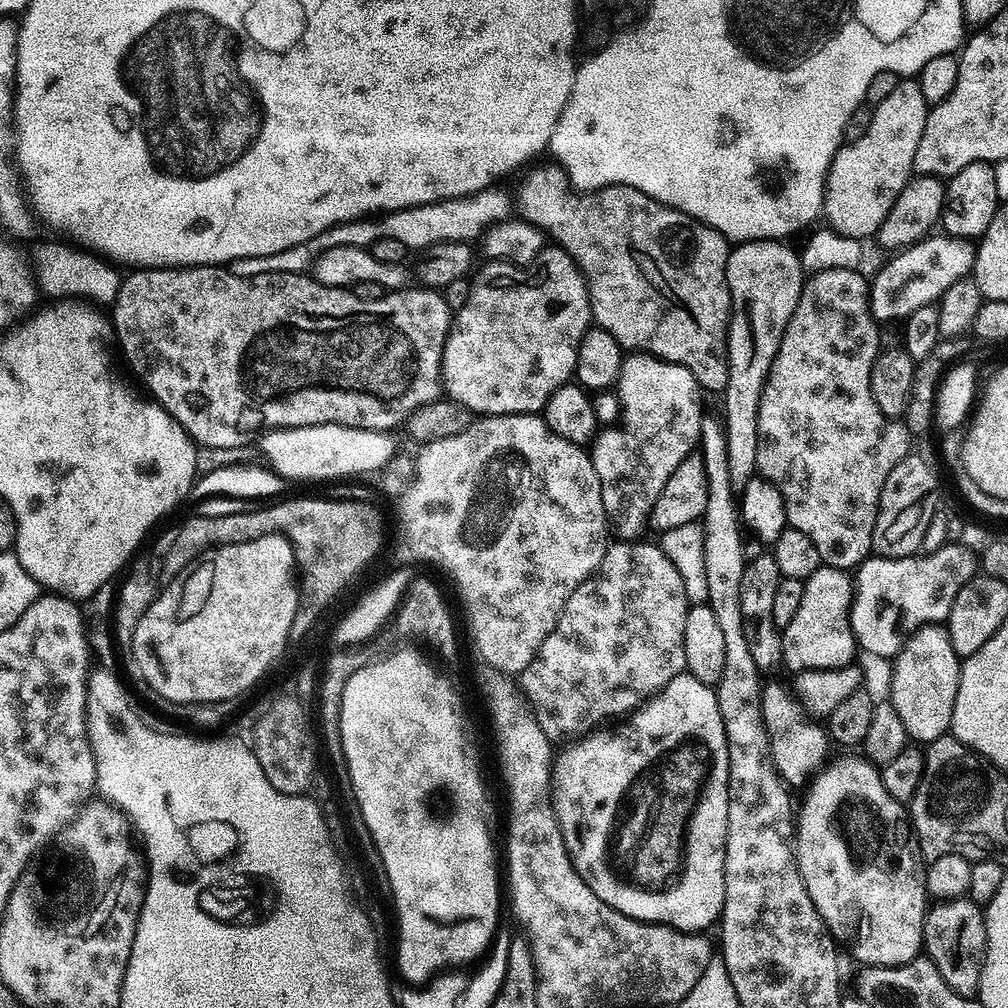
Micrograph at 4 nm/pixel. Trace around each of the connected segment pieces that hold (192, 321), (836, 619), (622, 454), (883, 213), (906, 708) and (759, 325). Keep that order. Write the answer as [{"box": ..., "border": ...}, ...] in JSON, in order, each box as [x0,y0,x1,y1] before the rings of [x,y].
[{"box":[110,264,454,448],"border":[[[203,264],[202,266],[194,266],[193,268],[141,268],[132,270],[127,273],[120,282],[120,289],[116,295],[116,300],[110,306],[110,319],[114,329],[114,340],[124,351],[124,356],[128,359],[128,364],[132,367],[132,372],[149,388],[151,399],[165,408],[173,416],[182,427],[184,427],[189,436],[197,445],[209,448],[210,446],[226,446],[227,448],[243,448],[251,445],[261,434],[269,430],[277,430],[279,428],[302,428],[304,426],[314,426],[315,424],[341,424],[346,428],[369,428],[375,432],[386,432],[396,430],[403,425],[409,415],[419,407],[427,403],[441,399],[442,381],[440,379],[440,363],[442,362],[442,354],[446,346],[446,338],[448,332],[452,328],[452,317],[454,312],[448,308],[444,301],[443,295],[439,291],[423,286],[405,286],[399,290],[385,291],[384,295],[367,300],[366,298],[358,298],[347,288],[331,288],[325,284],[320,284],[311,275],[304,272],[267,272],[266,274],[258,274],[257,276],[239,276],[224,266],[215,264]]]},{"box":[780,566,858,674],"border":[[[822,566],[818,570],[814,570],[814,574],[810,574],[810,578],[804,581],[804,589],[802,590],[802,602],[798,605],[798,610],[794,613],[794,619],[790,621],[790,626],[786,626],[780,633],[782,638],[782,654],[784,655],[784,668],[789,673],[795,674],[805,672],[806,670],[830,670],[831,668],[845,668],[846,665],[853,663],[852,655],[858,652],[856,643],[856,635],[852,632],[852,597],[854,595],[854,580],[851,575],[843,568],[830,568]]]},{"box":[590,352,706,542],"border":[[[646,352],[625,355],[614,385],[615,392],[620,399],[620,425],[617,428],[601,427],[591,441],[590,455],[598,474],[598,482],[602,486],[602,506],[608,515],[611,531],[615,535],[617,532],[621,541],[632,542],[643,537],[640,535],[643,534],[644,527],[649,527],[654,502],[658,502],[662,486],[670,482],[670,474],[674,474],[683,460],[697,451],[696,444],[701,443],[700,427],[706,409],[700,401],[700,383],[694,378],[694,374],[690,374],[690,370],[686,370],[686,366],[660,360]]]},{"box":[822,78,929,242],"border":[[[912,78],[901,79],[896,89],[872,108],[872,121],[866,132],[841,144],[824,176],[822,216],[828,219],[829,229],[861,242],[879,233],[898,194],[914,175],[914,153],[918,142],[922,142],[929,107],[919,83]]]},{"box":[888,624,961,741],"border":[[[928,624],[913,632],[896,653],[892,664],[892,685],[888,692],[902,726],[906,726],[909,741],[937,740],[951,729],[954,714],[954,698],[958,698],[961,657],[950,646],[947,627]]]},{"box":[722,240,806,494],"border":[[[745,240],[737,243],[735,247],[728,253],[728,261],[726,262],[726,282],[728,283],[728,293],[732,299],[732,318],[728,322],[728,381],[722,393],[724,399],[724,416],[722,415],[722,423],[724,425],[724,437],[726,438],[726,466],[730,470],[730,486],[733,493],[739,494],[746,486],[746,482],[750,482],[757,475],[756,459],[758,458],[758,402],[762,398],[762,386],[766,374],[770,370],[770,366],[774,362],[774,354],[778,354],[778,346],[782,342],[782,334],[786,330],[786,326],[790,322],[790,314],[794,314],[794,306],[798,306],[798,298],[804,289],[806,279],[806,271],[801,264],[801,253],[795,248],[792,249],[791,243],[784,240]]]}]

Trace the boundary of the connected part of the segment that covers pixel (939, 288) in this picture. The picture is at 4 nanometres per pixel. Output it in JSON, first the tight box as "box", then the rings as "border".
{"box":[870,234,976,322],"border":[[[928,234],[923,239],[917,240],[915,243],[902,247],[895,253],[893,260],[888,260],[880,268],[880,273],[870,280],[870,303],[872,305],[872,316],[878,322],[884,320],[896,320],[907,318],[910,314],[914,314],[914,310],[918,310],[918,306],[926,306],[927,304],[936,304],[944,291],[950,286],[954,286],[954,282],[965,279],[971,273],[974,262],[976,261],[976,250],[973,241],[963,240],[957,236],[949,236],[947,234]]]}

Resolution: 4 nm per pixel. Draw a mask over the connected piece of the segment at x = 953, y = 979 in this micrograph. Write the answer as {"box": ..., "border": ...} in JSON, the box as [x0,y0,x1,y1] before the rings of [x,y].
{"box":[924,898,988,997],"border":[[[969,898],[947,900],[929,907],[924,917],[924,946],[927,959],[938,966],[946,986],[963,996],[975,997],[980,991],[984,955],[988,945],[984,908]]]}

